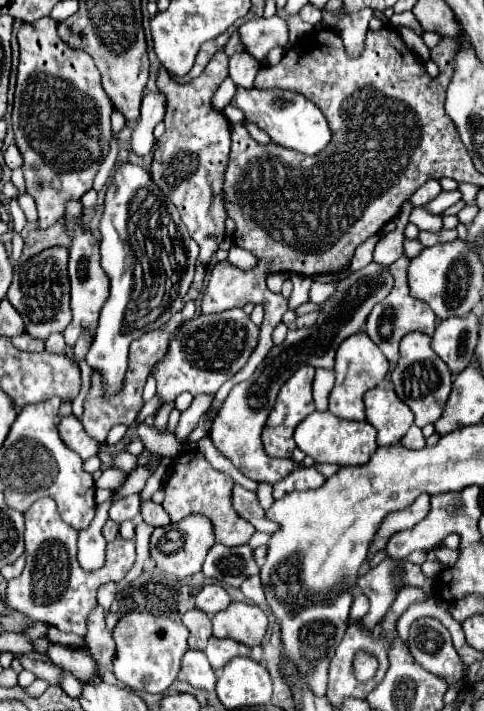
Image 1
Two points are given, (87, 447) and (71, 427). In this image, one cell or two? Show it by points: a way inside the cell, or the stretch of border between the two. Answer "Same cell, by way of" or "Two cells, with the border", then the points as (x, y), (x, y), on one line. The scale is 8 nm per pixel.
Same cell, by way of (75, 441)

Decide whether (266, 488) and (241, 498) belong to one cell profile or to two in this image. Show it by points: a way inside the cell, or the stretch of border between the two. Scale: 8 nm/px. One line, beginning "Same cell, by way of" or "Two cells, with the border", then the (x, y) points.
Two cells, with the border (255, 491), (256, 497), (258, 497), (260, 505), (265, 510)

